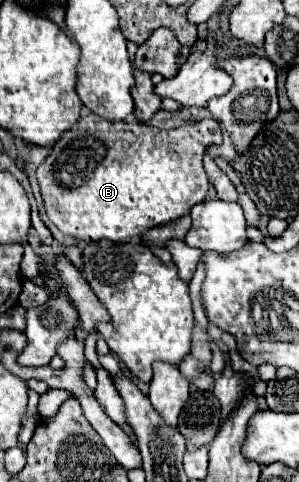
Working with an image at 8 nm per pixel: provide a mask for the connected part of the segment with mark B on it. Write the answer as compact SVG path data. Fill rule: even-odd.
M97 114L79 118L77 124L53 144L51 154L37 168L45 212L61 232L85 242L101 238L109 238L111 242L129 242L149 228L189 214L195 204L207 200L209 180L203 168L203 152L213 142L221 142L219 122L215 128L213 120L159 130L137 122L109 122Z

